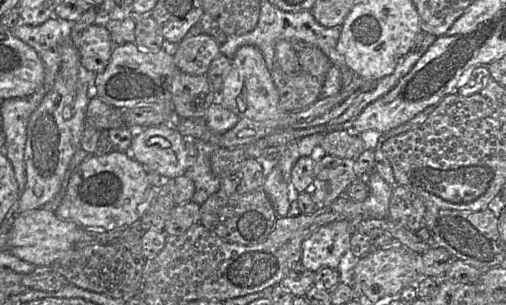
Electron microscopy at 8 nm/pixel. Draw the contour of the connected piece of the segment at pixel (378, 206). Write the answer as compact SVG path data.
M375 171L367 176L369 196L362 202L362 218L388 218L389 203L393 189Z

